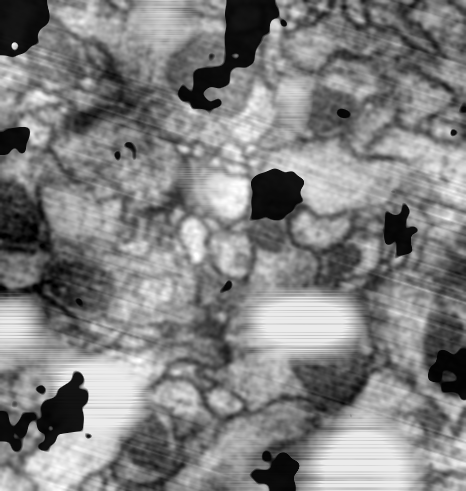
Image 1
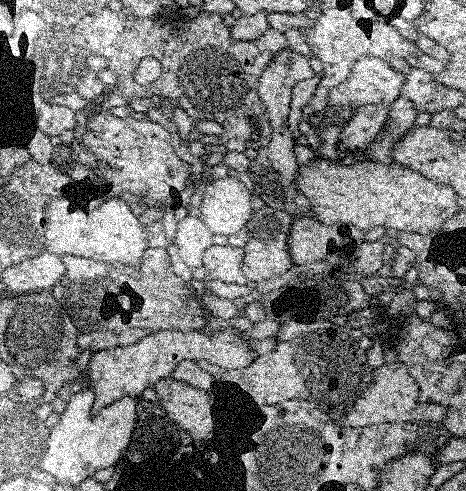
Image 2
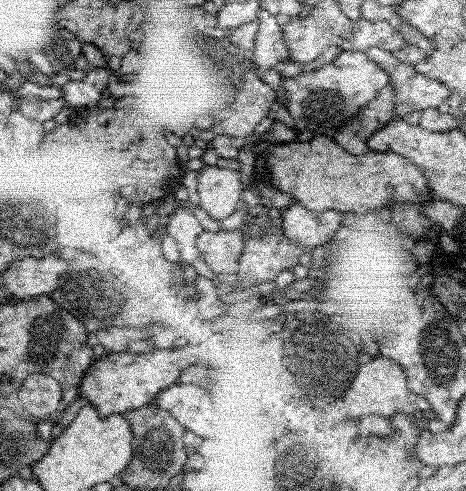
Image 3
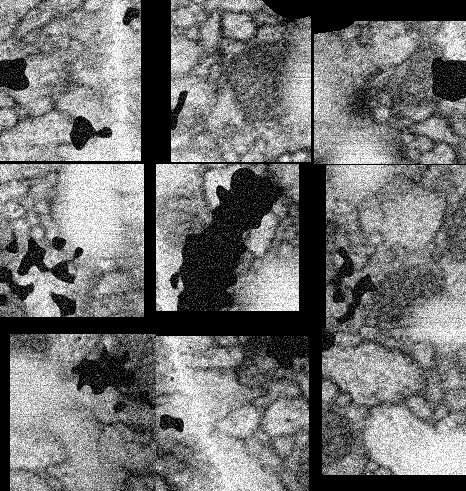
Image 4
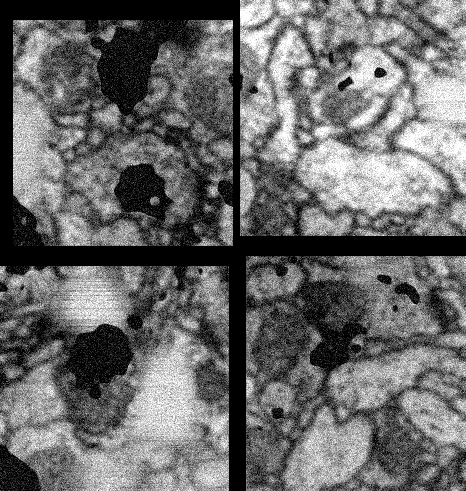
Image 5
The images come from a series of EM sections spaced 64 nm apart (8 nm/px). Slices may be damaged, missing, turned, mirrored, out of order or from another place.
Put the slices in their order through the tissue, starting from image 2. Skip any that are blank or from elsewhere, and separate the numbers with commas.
2, 5, 3, 1, 4

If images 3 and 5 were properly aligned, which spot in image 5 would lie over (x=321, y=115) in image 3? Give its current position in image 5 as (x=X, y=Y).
(x=336, y=112)

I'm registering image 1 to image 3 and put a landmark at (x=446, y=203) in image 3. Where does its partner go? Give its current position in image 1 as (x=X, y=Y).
(x=455, y=210)

